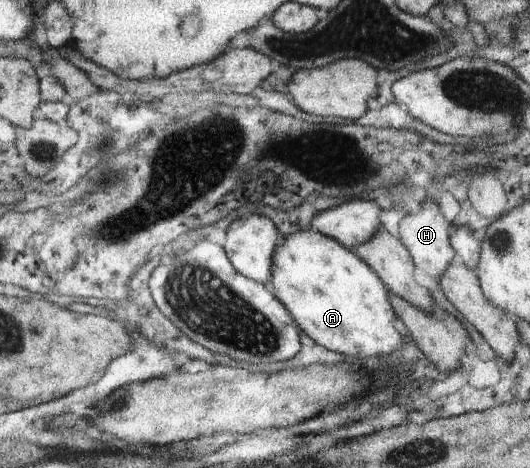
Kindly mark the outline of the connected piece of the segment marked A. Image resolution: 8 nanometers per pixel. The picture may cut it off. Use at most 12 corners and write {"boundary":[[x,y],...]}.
{"boundary":[[311,227],[282,237],[268,287],[348,358],[403,349],[383,282]]}

